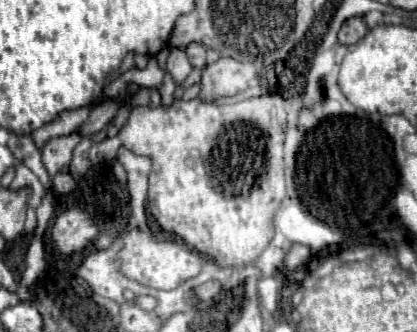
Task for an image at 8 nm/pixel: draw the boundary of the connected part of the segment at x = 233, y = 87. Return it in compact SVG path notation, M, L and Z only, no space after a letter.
M232 57L218 59L216 63L206 65L202 73L202 101L216 101L218 97L230 97L244 91L252 79L256 79L256 65L242 63Z

